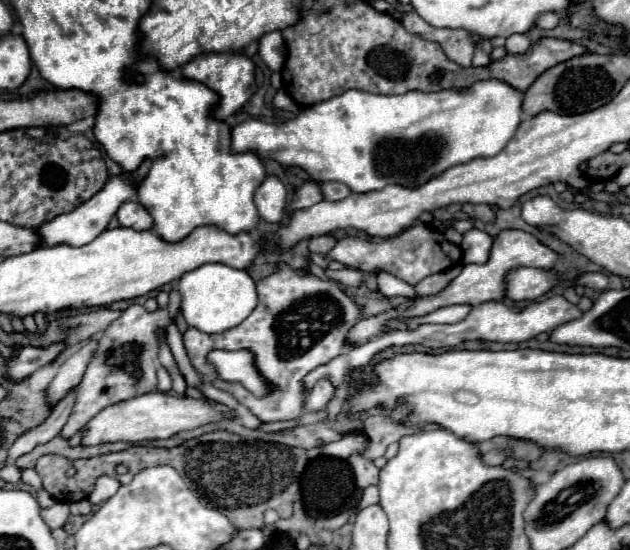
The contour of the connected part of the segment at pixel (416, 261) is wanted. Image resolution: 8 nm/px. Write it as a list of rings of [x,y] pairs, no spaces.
[[[417,224],[417,226],[401,232],[399,236],[381,240],[381,242],[367,242],[361,238],[347,236],[347,238],[339,240],[337,246],[329,254],[325,254],[325,260],[327,262],[337,260],[347,268],[357,268],[357,270],[387,270],[389,274],[415,286],[419,280],[455,266],[461,260],[461,250],[459,250],[459,246],[447,242],[443,232],[439,232],[437,228],[433,228],[433,226],[427,228],[425,224]]]

